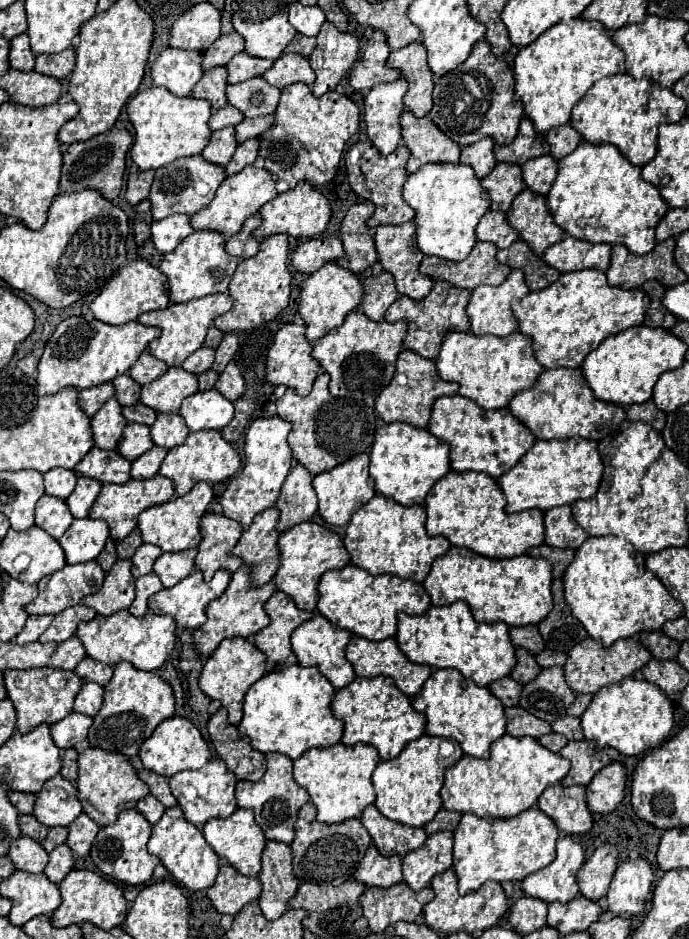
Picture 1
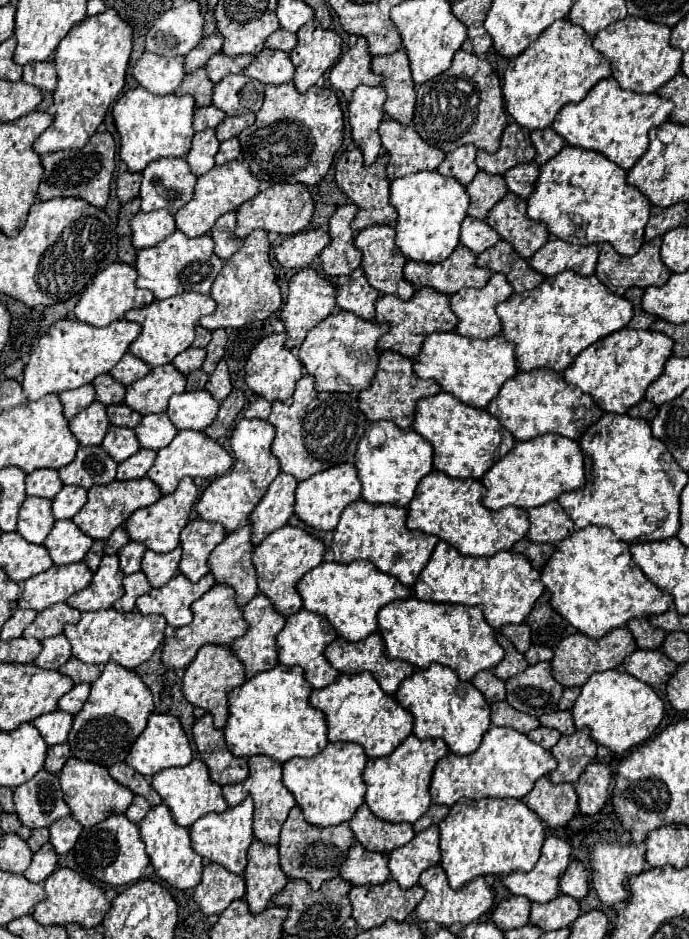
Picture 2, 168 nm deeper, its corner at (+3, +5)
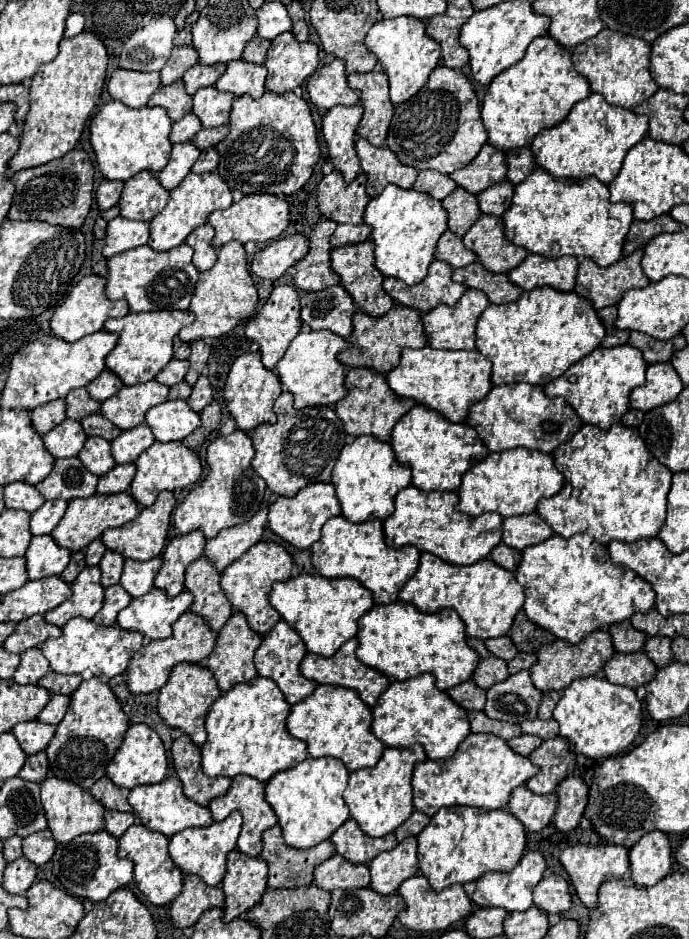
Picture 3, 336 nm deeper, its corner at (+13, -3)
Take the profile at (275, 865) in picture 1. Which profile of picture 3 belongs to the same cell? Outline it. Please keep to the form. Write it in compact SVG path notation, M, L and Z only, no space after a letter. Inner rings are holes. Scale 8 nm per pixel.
M239 850L227 856L227 874L223 878L225 892L225 922L245 916L267 890L265 860L247 856Z

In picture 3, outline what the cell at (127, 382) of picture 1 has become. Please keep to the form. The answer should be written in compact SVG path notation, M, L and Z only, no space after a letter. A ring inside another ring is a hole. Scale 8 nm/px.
M75 388L73 392L69 392L65 400L67 400L67 418L73 420L83 420L85 416L99 412L101 408L101 402L93 400L85 388Z

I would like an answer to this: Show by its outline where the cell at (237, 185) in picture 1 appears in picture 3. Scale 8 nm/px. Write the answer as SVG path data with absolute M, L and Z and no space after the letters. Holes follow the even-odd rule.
M189 174L183 184L179 184L175 190L171 190L171 200L165 206L163 212L157 214L151 226L151 238L149 246L157 252L167 252L171 248L177 248L185 242L185 238L201 224L207 222L209 214L215 210L225 210L233 204L233 196L225 180L221 180L219 174Z

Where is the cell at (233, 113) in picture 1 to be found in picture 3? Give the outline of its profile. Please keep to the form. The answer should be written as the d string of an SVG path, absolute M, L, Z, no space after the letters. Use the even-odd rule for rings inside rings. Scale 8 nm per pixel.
M193 112L185 114L181 120L173 122L173 130L169 134L169 140L173 144L177 144L177 142L189 142L201 128L203 128L201 120L197 116L193 116Z

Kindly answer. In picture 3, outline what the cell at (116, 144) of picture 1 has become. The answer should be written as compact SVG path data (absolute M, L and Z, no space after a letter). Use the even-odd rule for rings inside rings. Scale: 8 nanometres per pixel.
M75 148L59 160L43 166L25 168L11 176L15 182L15 198L9 210L13 220L45 220L49 224L61 224L67 228L81 228L91 204L93 204L93 176L95 168L89 154L83 148Z

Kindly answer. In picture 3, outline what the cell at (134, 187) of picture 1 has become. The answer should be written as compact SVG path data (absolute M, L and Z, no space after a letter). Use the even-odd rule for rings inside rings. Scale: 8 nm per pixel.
M103 180L101 186L97 188L97 204L101 210L109 210L115 206L121 198L123 192L123 182L113 182L113 180Z

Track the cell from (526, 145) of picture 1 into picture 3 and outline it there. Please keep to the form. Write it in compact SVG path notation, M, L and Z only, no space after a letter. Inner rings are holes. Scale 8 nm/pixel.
M485 144L477 158L451 174L451 178L473 194L481 194L489 186L507 178L507 154L493 144Z

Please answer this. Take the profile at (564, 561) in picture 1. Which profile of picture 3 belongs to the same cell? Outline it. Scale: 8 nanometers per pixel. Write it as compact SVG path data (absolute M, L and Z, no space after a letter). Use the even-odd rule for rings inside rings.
M503 542L497 544L491 552L491 560L497 562L499 566L505 566L505 570L511 570L515 572L517 570L517 564L521 562L521 552L519 550L513 550L509 546L505 546Z

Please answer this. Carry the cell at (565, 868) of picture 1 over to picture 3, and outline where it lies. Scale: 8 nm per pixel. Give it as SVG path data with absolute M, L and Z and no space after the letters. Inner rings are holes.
M527 852L521 862L511 872L489 872L477 880L477 888L473 892L473 900L479 906L499 906L507 912L515 910L527 910L533 906L533 888L539 884L547 870L547 860L541 852Z

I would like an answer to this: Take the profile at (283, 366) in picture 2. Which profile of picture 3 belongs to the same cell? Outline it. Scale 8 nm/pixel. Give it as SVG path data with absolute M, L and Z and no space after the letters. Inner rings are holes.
M245 352L231 364L223 398L225 398L229 414L237 422L239 430L247 432L247 430L253 430L255 426L259 426L261 422L277 420L277 416L273 414L273 402L279 398L279 394L281 394L281 380L273 370L269 370L261 364L259 352Z

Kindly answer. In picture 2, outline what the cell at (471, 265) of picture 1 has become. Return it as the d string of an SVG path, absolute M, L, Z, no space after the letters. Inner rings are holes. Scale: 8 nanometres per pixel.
M457 246L453 254L439 264L407 262L403 268L403 278L407 278L415 288L431 286L447 296L459 292L461 288L483 288L491 276L487 268L475 266L475 254L463 246Z

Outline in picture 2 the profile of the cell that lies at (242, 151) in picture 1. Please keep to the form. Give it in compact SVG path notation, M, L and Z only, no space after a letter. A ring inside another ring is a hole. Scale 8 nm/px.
M237 138L225 140L225 142L221 142L221 146L219 146L219 152L217 152L217 156L215 156L215 164L219 166L219 164L225 164L225 162L229 162L229 160L235 160L239 154L241 154L241 144L239 144L239 140L237 140Z

